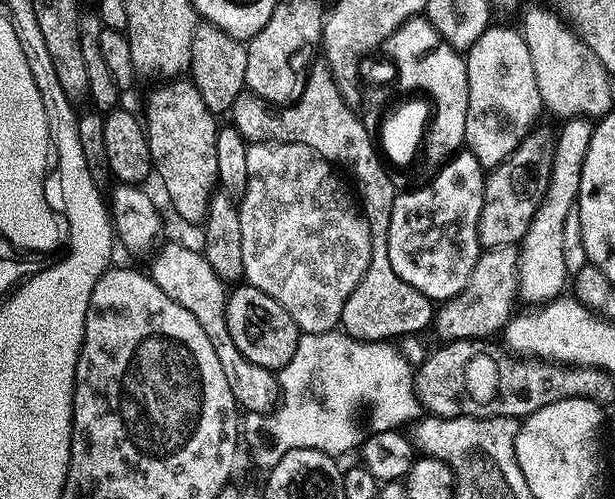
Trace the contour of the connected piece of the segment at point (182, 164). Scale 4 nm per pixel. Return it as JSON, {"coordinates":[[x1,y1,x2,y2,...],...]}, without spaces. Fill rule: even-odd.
{"coordinates":[[174,78,162,82,158,89,146,100,146,116,144,127,148,138,150,162,156,176,162,179,162,188,174,207,174,212,186,224,201,225,206,218,208,202,218,184,216,174,216,134,220,124,215,113,204,106,204,98,200,98,200,90,196,90,193,80,189,78]]}

